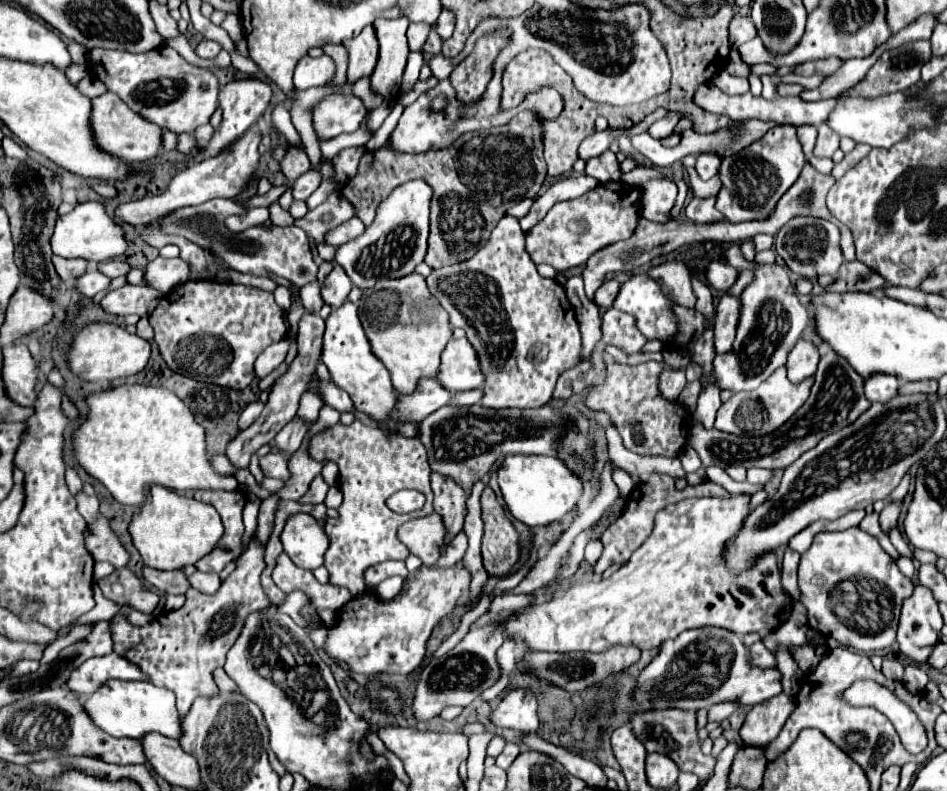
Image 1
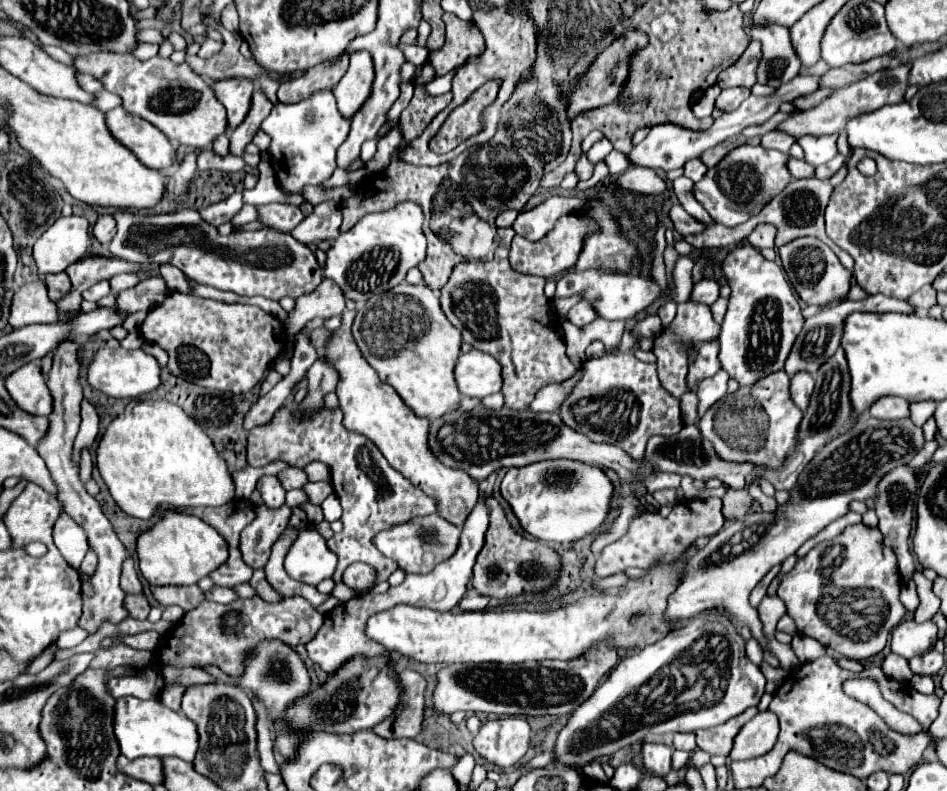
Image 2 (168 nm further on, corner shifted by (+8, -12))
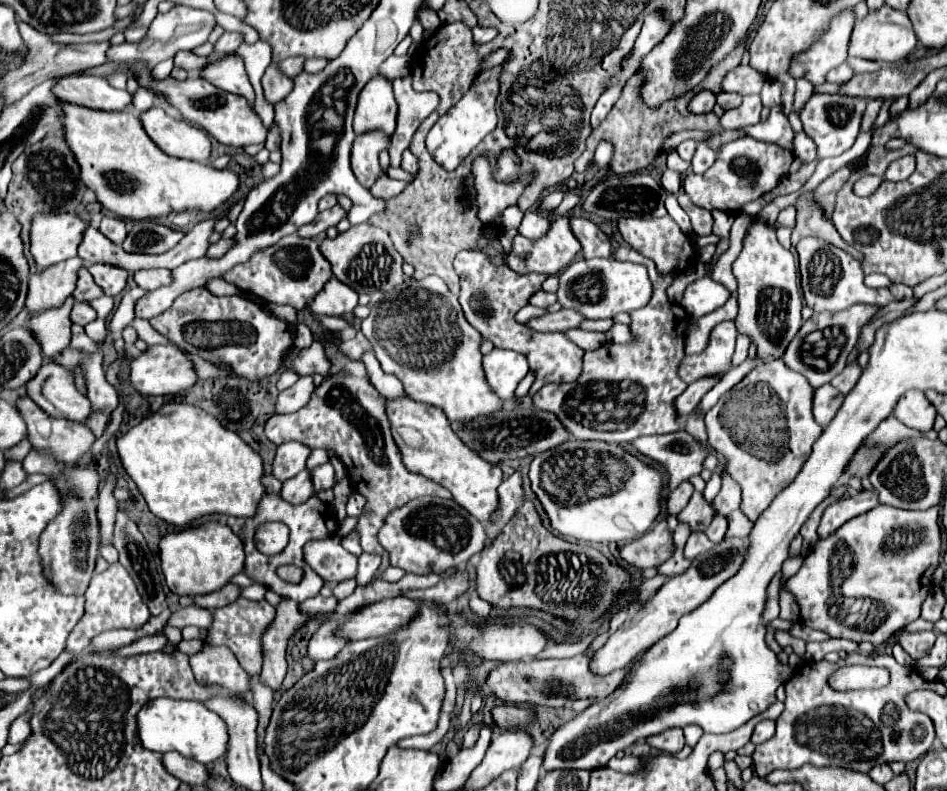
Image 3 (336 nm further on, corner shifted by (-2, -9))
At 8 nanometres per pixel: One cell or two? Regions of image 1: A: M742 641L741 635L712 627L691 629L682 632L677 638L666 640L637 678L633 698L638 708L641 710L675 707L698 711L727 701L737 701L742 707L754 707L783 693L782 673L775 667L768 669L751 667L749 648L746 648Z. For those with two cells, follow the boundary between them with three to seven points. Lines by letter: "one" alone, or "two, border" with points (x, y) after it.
A: one

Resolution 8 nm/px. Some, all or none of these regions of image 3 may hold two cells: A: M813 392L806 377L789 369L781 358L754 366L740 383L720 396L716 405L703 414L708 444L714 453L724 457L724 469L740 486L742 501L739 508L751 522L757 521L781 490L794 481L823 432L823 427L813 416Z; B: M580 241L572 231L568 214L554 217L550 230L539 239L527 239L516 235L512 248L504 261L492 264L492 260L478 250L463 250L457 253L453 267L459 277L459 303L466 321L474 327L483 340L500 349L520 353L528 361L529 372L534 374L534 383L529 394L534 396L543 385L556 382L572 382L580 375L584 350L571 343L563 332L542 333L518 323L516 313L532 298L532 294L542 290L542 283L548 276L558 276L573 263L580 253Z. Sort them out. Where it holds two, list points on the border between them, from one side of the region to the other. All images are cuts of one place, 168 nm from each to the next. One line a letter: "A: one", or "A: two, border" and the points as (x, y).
A: one
B: two, border (504, 259), (517, 272), (540, 272), (548, 275)

